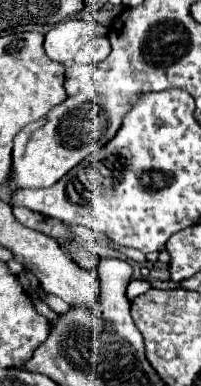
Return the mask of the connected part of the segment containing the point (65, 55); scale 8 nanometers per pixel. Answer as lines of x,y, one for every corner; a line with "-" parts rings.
70,19
70,21
58,23
56,27
52,27
46,33
44,49
50,59
64,63
64,61
72,59
76,55
76,51
94,37
98,37
98,27
94,27
82,19

